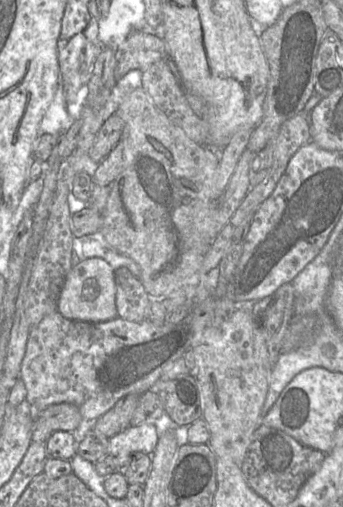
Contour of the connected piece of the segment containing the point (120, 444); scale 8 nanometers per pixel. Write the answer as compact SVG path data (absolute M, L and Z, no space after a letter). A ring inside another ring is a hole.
M153 423L129 426L109 438L109 454L114 457L117 469L122 470L131 462L133 453L153 453L158 438L157 427Z

